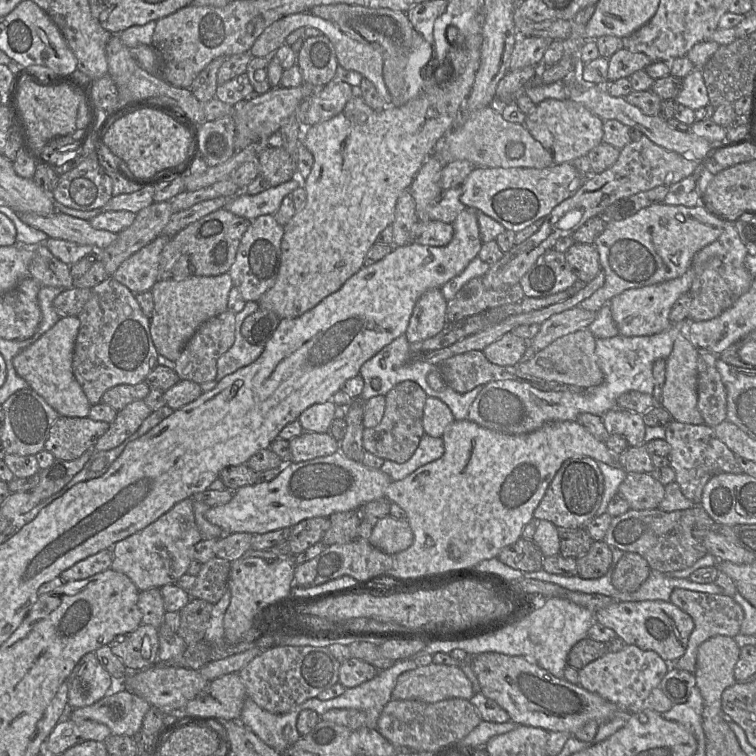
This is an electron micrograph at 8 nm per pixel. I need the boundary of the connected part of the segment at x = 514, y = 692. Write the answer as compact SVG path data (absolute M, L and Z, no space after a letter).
M485 652L473 656L470 667L479 681L480 693L494 700L508 713L511 721L520 725L574 735L588 721L601 724L620 711L615 704L598 694L585 690L579 684L554 677L523 656Z

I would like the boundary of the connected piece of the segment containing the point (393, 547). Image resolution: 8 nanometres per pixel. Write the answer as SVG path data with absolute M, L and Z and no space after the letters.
M391 515L379 519L369 538L374 547L389 555L406 550L413 541L413 532L407 519L397 519Z

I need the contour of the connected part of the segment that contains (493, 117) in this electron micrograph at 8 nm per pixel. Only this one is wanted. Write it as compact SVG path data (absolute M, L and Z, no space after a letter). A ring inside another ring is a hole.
M464 104L461 107L453 128L447 132L437 143L433 154L443 163L446 164L455 160L467 160L475 167L482 168L536 168L543 169L554 164L553 157L549 151L542 146L529 132L524 124L506 121L500 111L500 107L496 104L469 112L464 115ZM511 142L521 142L525 146L522 157L512 159L507 156L506 148Z

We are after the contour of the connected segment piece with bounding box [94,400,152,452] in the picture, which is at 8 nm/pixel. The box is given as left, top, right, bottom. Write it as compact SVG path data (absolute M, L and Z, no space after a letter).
M144 400L134 401L118 411L115 420L97 441L95 452L108 451L119 446L137 431L151 412Z

